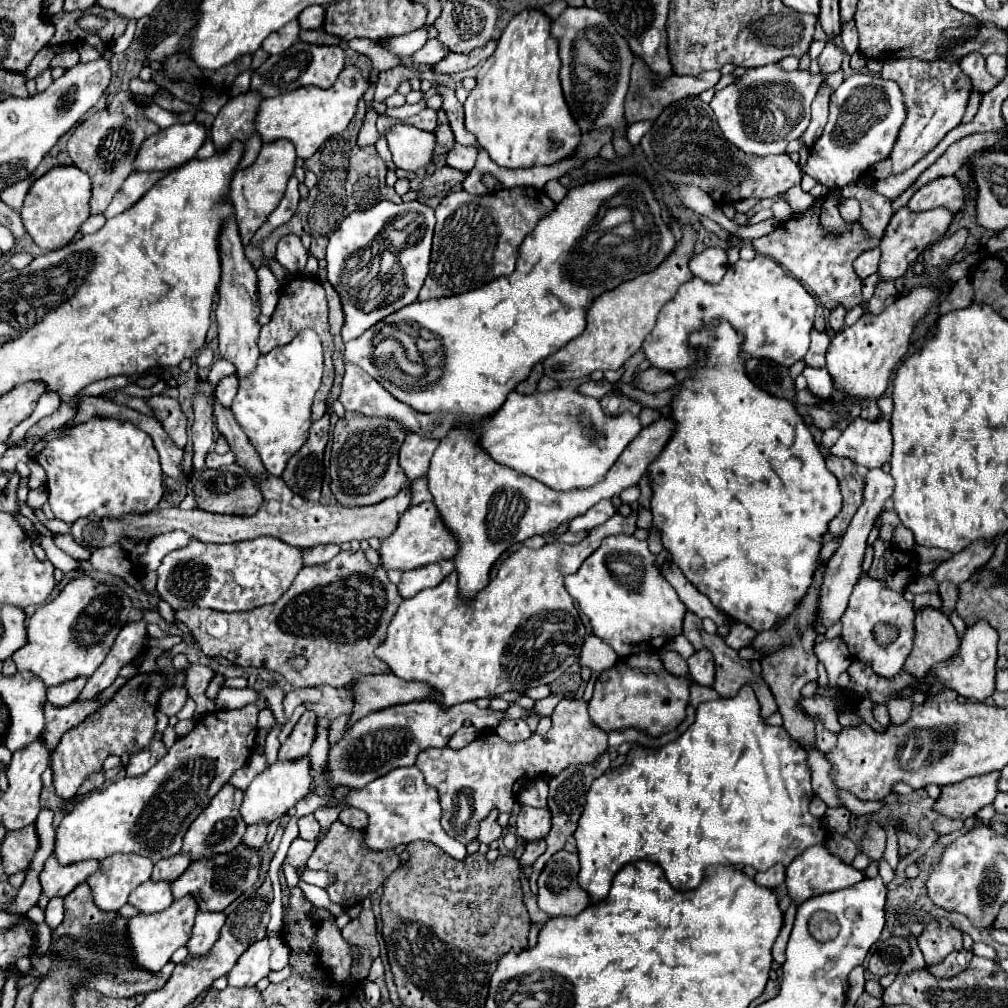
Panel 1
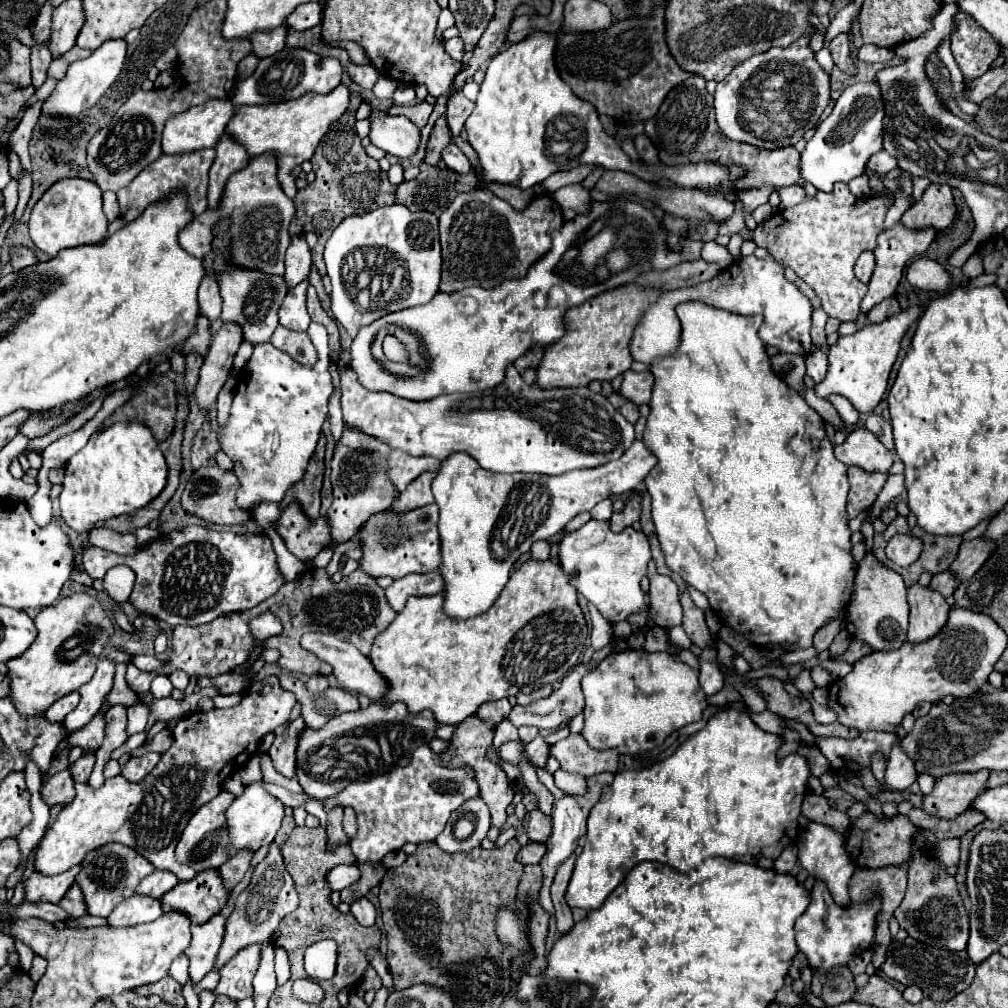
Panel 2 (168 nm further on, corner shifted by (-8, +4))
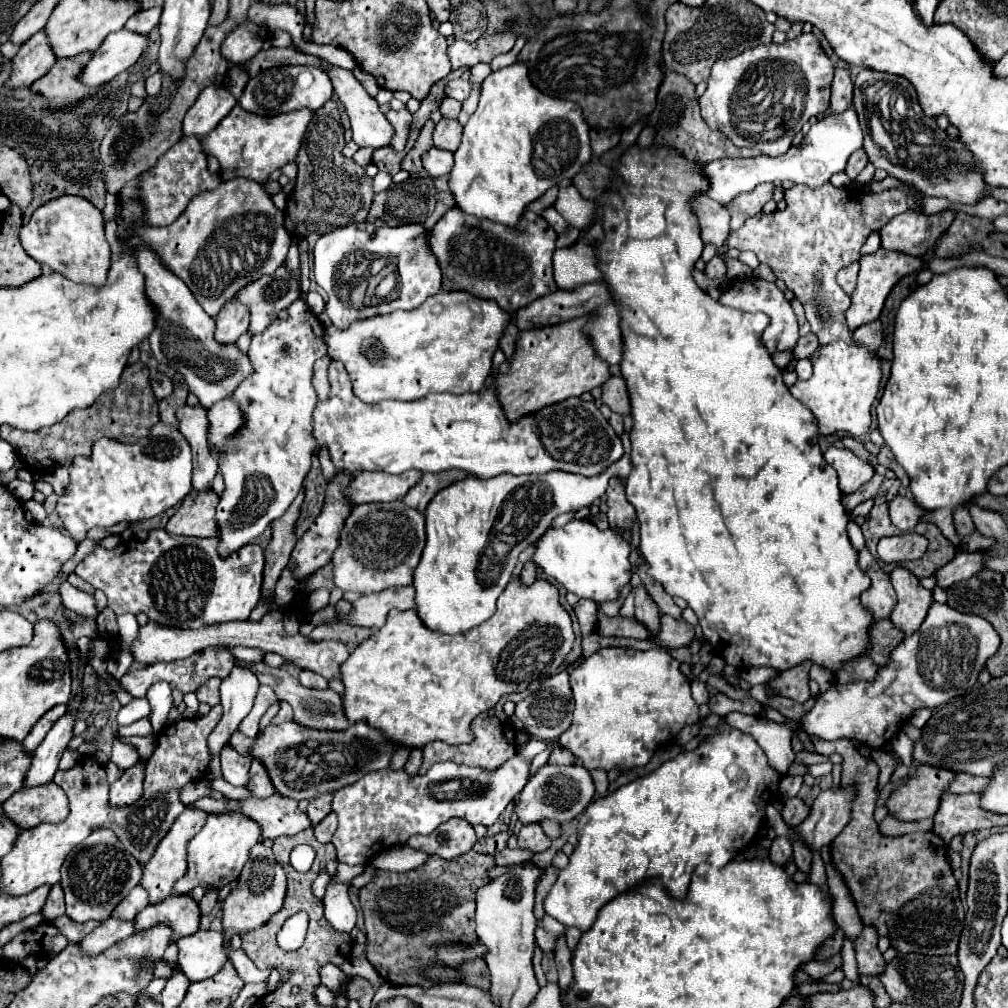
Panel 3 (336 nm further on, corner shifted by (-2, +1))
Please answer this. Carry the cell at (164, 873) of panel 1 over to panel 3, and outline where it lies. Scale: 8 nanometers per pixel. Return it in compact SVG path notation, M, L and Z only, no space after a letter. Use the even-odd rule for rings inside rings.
M135 886L129 892L129 896L117 906L117 910L113 910L113 916L121 918L121 920L133 920L147 904L149 904L147 892L141 886Z

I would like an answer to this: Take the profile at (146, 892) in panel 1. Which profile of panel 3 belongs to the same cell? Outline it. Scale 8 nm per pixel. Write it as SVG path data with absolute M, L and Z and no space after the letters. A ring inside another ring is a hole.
M107 918L99 928L95 928L89 936L85 936L79 946L87 956L97 956L101 950L107 950L115 942L133 934L133 922L121 922L117 918Z

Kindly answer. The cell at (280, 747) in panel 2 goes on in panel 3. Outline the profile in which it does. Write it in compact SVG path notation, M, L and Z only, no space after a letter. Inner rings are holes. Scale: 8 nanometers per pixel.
M251 762L247 790L251 792L253 798L269 798L275 794L275 788L273 788L273 784L267 776L267 770L263 768L261 762Z

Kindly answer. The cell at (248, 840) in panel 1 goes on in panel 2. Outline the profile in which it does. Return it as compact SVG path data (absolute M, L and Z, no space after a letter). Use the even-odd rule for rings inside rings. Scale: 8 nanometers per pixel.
M239 851L239 855L233 855L227 863L223 863L219 867L227 889L235 887L243 879L243 875L247 873L247 869L251 865L251 859L253 859L253 851Z

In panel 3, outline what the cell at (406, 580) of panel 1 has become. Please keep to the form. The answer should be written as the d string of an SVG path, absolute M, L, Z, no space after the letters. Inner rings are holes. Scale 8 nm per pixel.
M401 586L383 590L377 594L361 596L351 604L351 612L343 616L343 620L351 626L363 628L381 628L387 620L391 608L397 610L411 610L413 608L413 586Z

